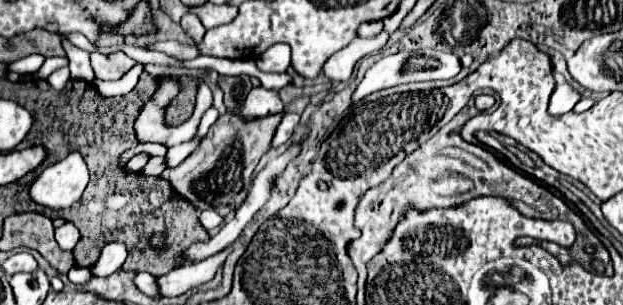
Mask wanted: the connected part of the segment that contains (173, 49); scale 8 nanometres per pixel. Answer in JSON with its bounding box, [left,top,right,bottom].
[133,33,199,60]

